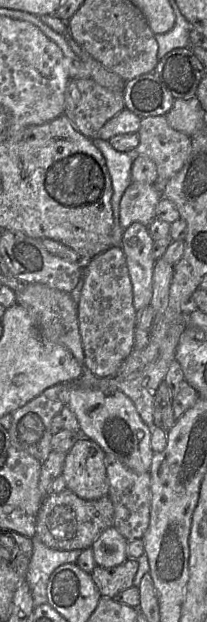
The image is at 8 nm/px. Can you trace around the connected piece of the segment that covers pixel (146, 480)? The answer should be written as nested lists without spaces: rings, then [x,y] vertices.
[[[105,454],[108,496],[114,506],[113,526],[127,540],[141,539],[149,526],[151,507],[150,473],[136,473],[128,469],[113,455]]]

